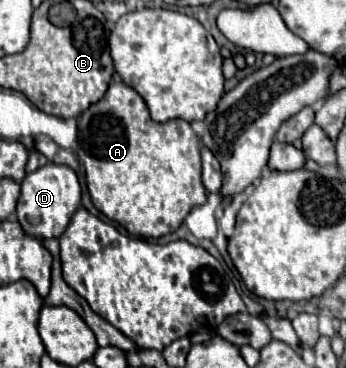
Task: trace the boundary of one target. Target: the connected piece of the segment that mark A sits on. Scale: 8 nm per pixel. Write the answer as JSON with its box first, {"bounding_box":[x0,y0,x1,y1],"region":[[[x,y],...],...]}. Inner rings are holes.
{"bounding_box":[77,83,207,237],"region":[[[111,83],[101,101],[93,103],[79,119],[77,157],[85,165],[93,205],[111,221],[121,223],[139,237],[161,237],[179,229],[187,213],[205,203],[207,191],[201,183],[201,139],[185,119],[157,123],[151,119],[143,97],[125,83]]]}

